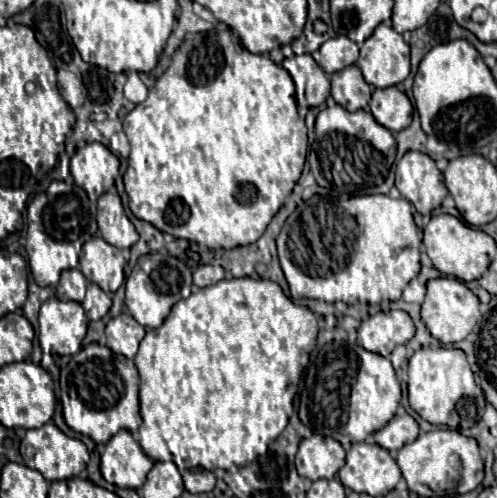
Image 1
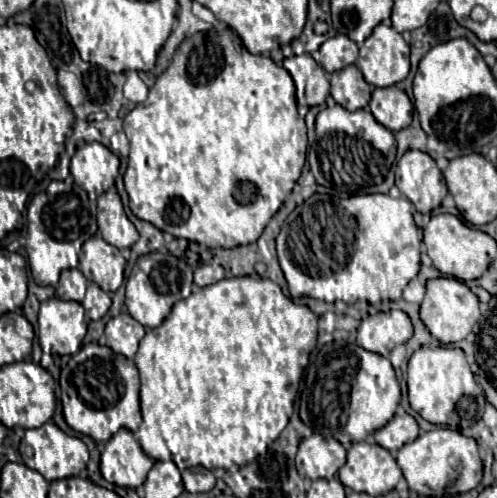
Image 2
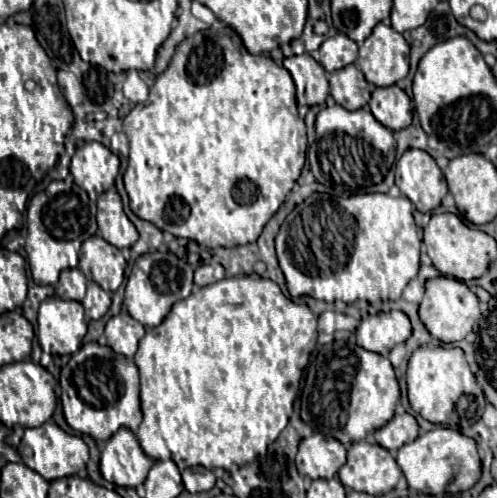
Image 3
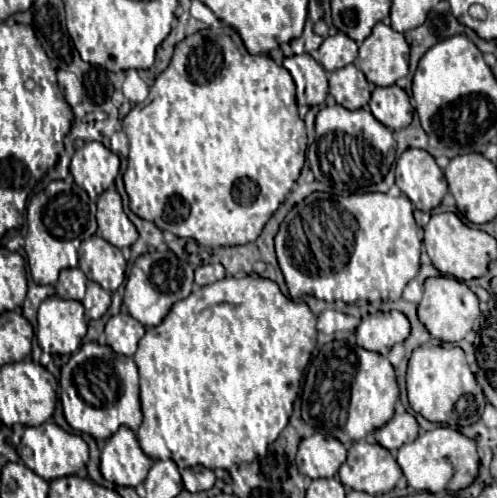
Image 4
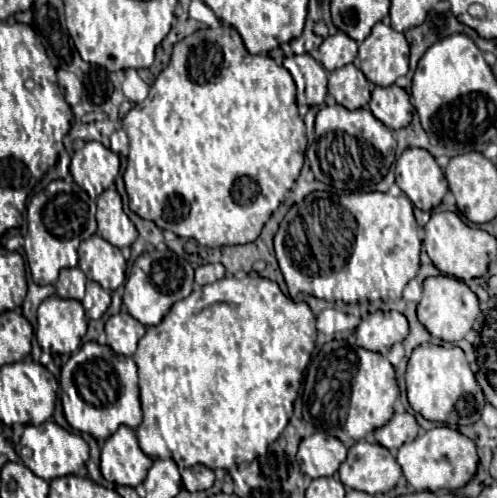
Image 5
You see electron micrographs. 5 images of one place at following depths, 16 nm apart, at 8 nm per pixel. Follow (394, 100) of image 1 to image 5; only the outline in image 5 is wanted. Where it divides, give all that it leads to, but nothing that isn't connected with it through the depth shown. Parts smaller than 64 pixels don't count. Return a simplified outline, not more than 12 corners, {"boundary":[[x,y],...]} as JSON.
{"boundary":[[396,84],[372,90],[370,110],[392,130],[412,122],[410,96]]}

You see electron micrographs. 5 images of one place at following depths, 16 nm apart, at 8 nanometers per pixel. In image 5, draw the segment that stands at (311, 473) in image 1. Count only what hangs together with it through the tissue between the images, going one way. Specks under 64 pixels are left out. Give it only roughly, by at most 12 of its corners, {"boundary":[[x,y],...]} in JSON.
{"boundary":[[328,434],[300,442],[296,462],[310,478],[334,476],[346,446]]}

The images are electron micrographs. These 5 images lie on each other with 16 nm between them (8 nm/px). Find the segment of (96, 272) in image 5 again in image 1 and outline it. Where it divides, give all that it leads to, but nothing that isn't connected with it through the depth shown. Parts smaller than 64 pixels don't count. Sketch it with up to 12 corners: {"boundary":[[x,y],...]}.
{"boundary":[[94,236],[82,246],[80,270],[104,292],[124,282],[120,248]]}

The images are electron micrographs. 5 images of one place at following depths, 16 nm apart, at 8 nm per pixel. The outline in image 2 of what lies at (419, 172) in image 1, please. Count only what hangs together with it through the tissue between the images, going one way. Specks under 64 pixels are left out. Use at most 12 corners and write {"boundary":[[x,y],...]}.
{"boundary":[[420,150],[395,166],[396,188],[420,214],[448,194],[436,162]]}

